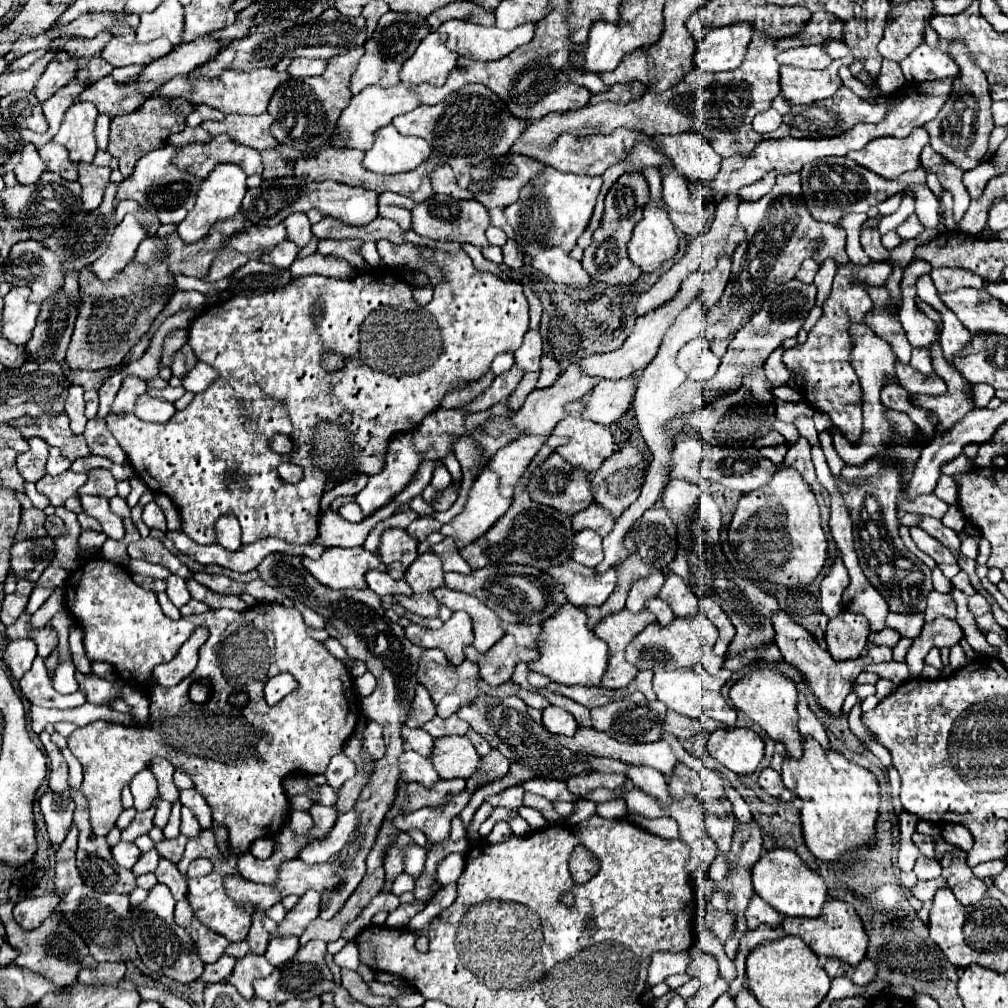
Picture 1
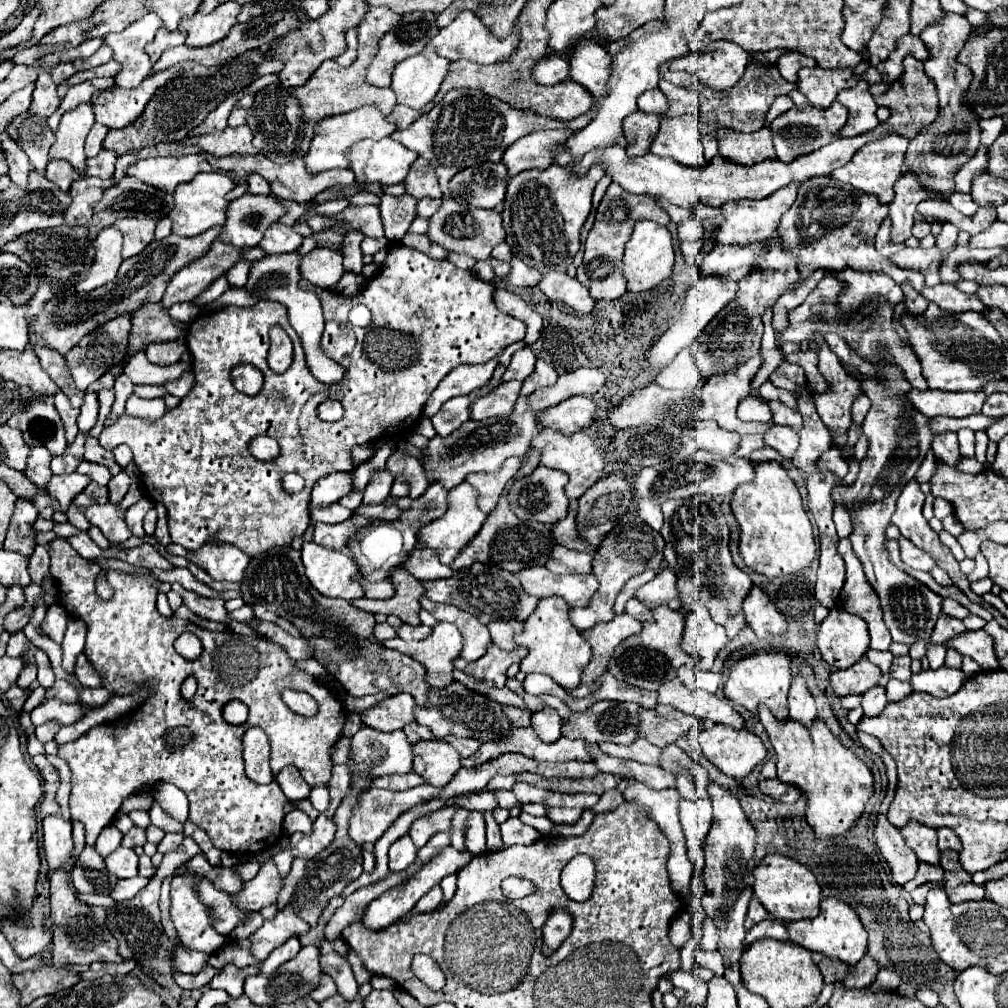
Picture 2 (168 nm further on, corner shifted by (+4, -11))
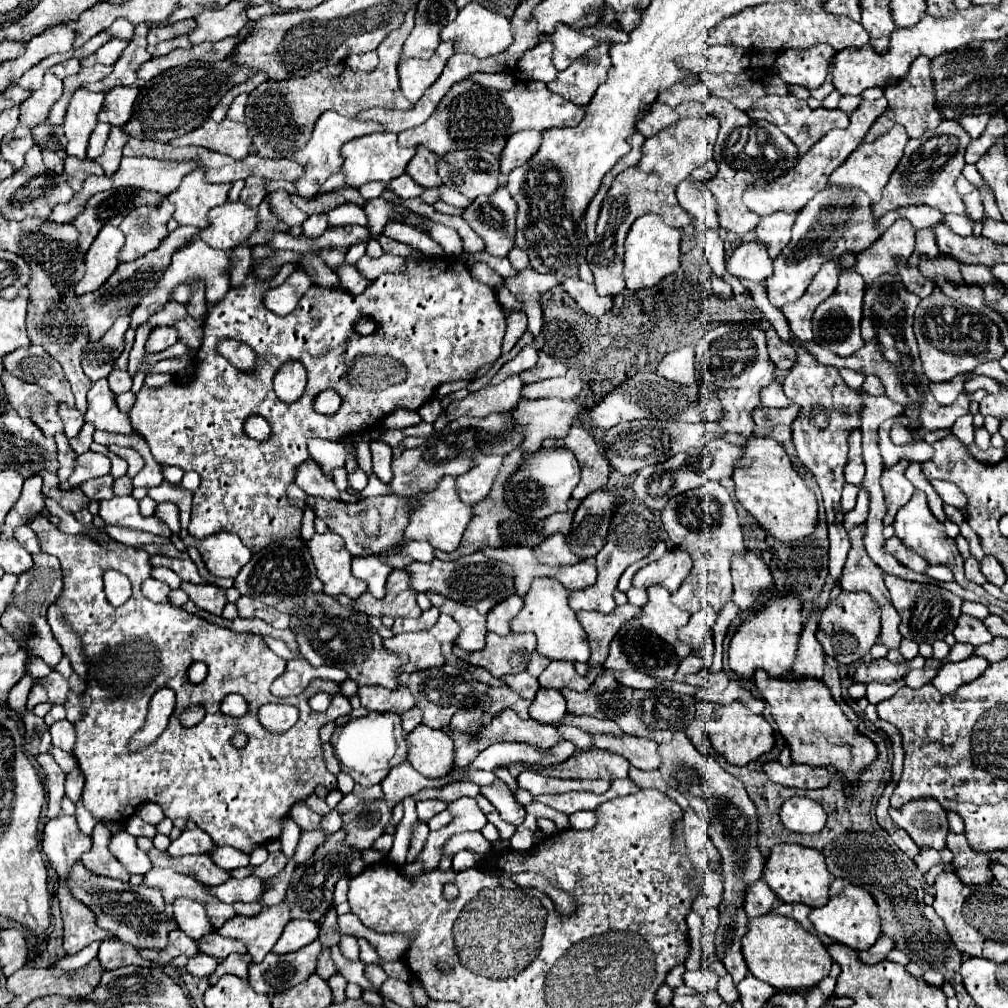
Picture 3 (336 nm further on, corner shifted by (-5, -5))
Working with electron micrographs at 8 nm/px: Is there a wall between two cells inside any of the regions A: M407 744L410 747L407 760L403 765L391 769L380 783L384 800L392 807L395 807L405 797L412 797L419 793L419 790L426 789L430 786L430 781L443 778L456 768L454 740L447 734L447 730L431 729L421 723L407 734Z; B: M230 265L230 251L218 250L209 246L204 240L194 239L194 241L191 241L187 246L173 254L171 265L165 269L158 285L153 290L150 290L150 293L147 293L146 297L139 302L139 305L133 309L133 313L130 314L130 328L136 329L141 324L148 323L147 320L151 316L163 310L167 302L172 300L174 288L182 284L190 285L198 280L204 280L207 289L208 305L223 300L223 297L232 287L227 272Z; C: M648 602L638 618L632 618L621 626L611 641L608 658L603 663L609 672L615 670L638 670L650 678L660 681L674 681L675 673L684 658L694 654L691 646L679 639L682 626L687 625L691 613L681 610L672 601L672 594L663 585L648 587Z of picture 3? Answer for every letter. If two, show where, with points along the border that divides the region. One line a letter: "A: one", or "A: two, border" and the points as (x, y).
A: two, border (406, 761), (418, 771), (430, 780)
B: one
C: one

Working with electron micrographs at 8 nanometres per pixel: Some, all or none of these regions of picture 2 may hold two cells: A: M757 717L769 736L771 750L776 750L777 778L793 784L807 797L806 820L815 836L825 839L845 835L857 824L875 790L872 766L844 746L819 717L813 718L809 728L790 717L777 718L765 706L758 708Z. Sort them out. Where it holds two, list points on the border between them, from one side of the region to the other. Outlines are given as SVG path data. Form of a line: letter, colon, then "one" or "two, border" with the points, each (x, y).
A: one

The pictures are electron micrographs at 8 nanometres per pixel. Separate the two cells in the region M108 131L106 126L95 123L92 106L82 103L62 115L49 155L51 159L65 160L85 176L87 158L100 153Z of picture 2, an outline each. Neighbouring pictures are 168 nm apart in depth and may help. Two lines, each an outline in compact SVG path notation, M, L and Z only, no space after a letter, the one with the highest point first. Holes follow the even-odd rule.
M89 103L65 112L55 130L56 140L49 151L51 159L65 160L81 176L85 176L85 141L94 123L95 115Z
M94 123L85 141L85 156L93 158L100 153L109 129L106 126Z

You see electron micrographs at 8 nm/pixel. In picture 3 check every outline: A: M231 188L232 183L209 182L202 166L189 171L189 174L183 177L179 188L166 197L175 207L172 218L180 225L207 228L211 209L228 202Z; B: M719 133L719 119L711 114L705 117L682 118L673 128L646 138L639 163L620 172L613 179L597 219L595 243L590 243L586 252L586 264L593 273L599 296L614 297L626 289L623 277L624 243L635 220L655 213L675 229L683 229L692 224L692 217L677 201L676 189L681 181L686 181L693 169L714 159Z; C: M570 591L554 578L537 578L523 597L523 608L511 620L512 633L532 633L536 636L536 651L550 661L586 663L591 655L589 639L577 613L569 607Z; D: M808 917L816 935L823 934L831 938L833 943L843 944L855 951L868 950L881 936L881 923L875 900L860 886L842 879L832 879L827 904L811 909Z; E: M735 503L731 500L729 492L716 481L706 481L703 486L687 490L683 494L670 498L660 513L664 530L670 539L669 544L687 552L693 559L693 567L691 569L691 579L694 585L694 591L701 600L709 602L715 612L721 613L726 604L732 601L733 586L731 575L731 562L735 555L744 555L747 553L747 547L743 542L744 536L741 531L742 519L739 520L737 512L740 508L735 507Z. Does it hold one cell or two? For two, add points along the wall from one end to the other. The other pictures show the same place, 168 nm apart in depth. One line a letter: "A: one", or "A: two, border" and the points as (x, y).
A: one
B: one
C: one
D: one
E: one

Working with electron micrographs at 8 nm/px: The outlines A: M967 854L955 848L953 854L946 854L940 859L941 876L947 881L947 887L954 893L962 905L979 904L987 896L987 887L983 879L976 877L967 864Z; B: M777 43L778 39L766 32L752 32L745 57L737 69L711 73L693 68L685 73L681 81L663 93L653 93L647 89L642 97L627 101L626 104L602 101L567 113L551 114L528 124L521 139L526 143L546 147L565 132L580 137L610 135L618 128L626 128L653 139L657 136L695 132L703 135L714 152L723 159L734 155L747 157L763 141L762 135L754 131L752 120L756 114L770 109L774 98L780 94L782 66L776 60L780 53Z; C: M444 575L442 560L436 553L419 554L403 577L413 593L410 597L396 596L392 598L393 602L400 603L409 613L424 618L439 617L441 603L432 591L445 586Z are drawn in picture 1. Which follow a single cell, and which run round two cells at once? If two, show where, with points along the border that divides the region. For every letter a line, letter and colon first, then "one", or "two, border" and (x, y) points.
A: one
B: one
C: one

